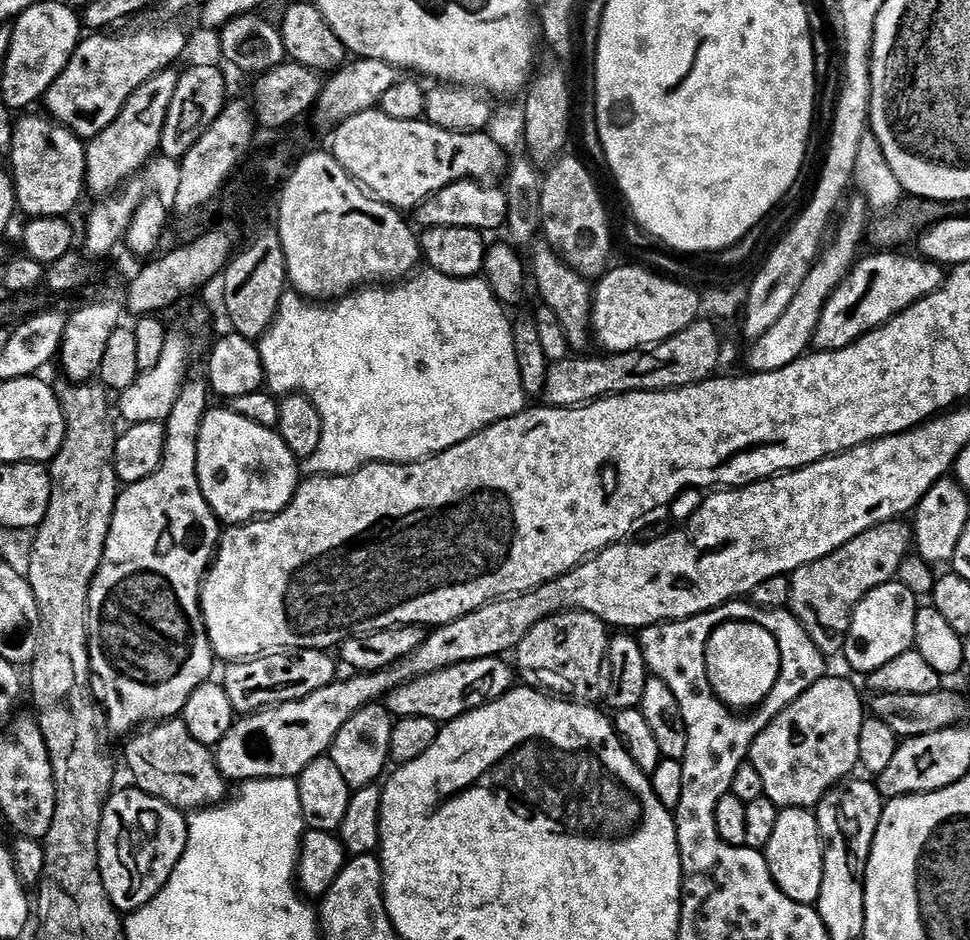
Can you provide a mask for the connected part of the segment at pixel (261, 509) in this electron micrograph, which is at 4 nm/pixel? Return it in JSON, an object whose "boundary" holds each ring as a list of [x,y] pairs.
{"boundary":[[[213,407],[204,416],[198,438],[198,478],[217,520],[235,526],[281,512],[296,493],[302,468],[279,431],[243,417],[231,407]]]}

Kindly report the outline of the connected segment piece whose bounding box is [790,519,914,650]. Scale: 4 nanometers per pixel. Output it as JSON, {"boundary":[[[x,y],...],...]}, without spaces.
{"boundary":[[[903,519],[888,520],[884,524],[866,530],[838,551],[826,558],[815,560],[804,568],[791,573],[791,611],[804,625],[817,649],[824,650],[832,632],[847,633],[852,625],[852,609],[870,590],[883,584],[891,584],[897,579],[904,559],[914,548],[914,528]]]}

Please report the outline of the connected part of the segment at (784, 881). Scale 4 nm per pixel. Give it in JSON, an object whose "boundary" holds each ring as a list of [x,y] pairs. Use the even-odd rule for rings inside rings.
{"boundary":[[[786,808],[781,811],[778,826],[766,845],[768,863],[782,891],[794,902],[815,905],[824,886],[824,853],[826,841],[820,829],[820,818],[807,808]]]}

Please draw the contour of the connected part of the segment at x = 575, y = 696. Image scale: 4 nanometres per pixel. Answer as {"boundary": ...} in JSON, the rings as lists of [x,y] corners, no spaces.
{"boundary":[[[559,612],[557,616],[537,619],[533,624],[536,625],[533,628],[531,625],[525,631],[522,642],[514,650],[514,664],[519,675],[520,672],[524,675],[523,683],[528,686],[539,686],[561,698],[593,706],[607,701],[608,695],[612,693],[612,671],[608,661],[609,625],[590,612]]]}

